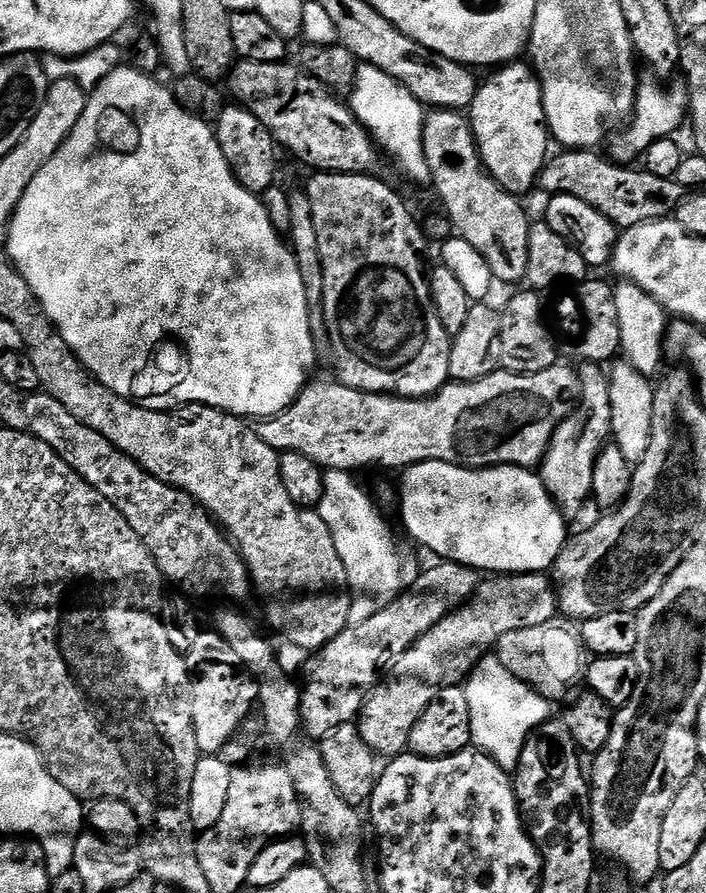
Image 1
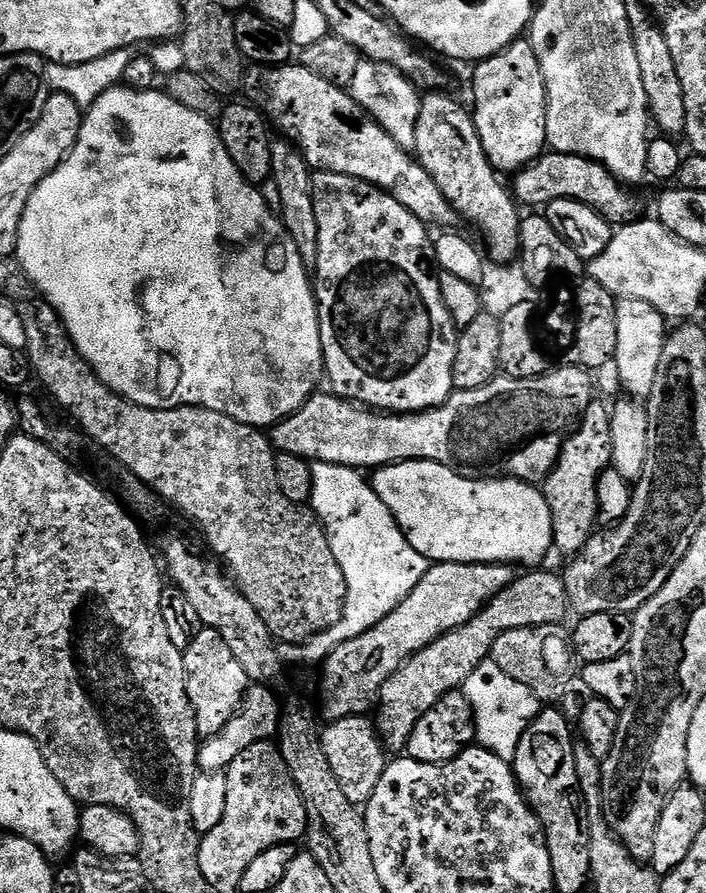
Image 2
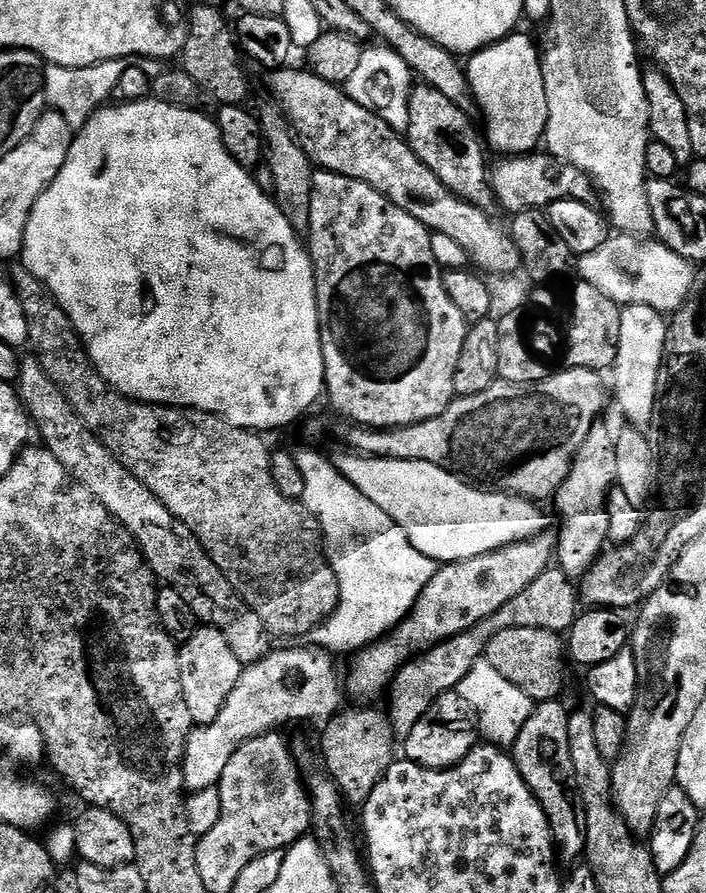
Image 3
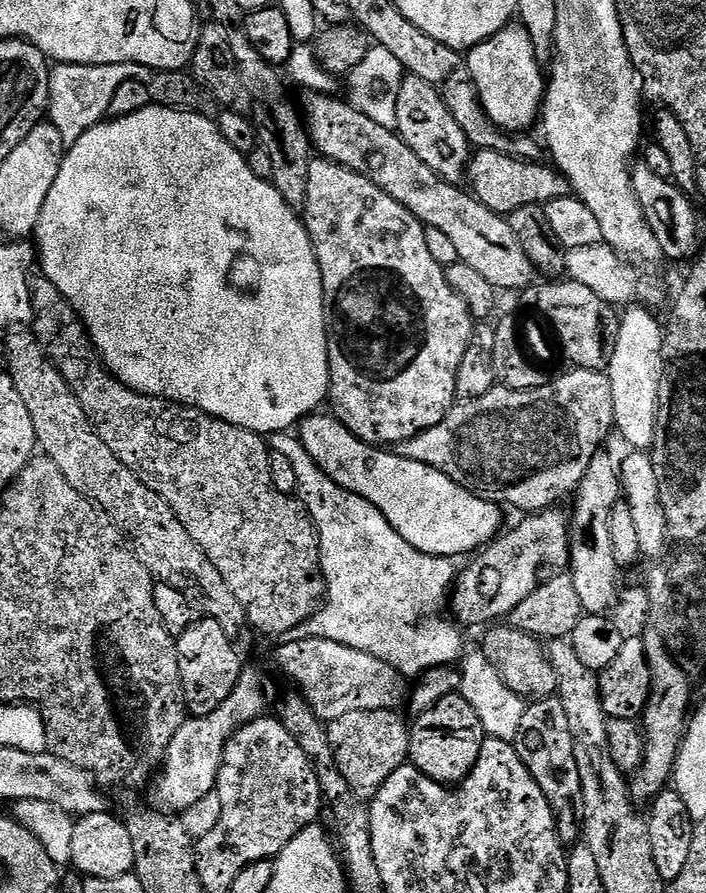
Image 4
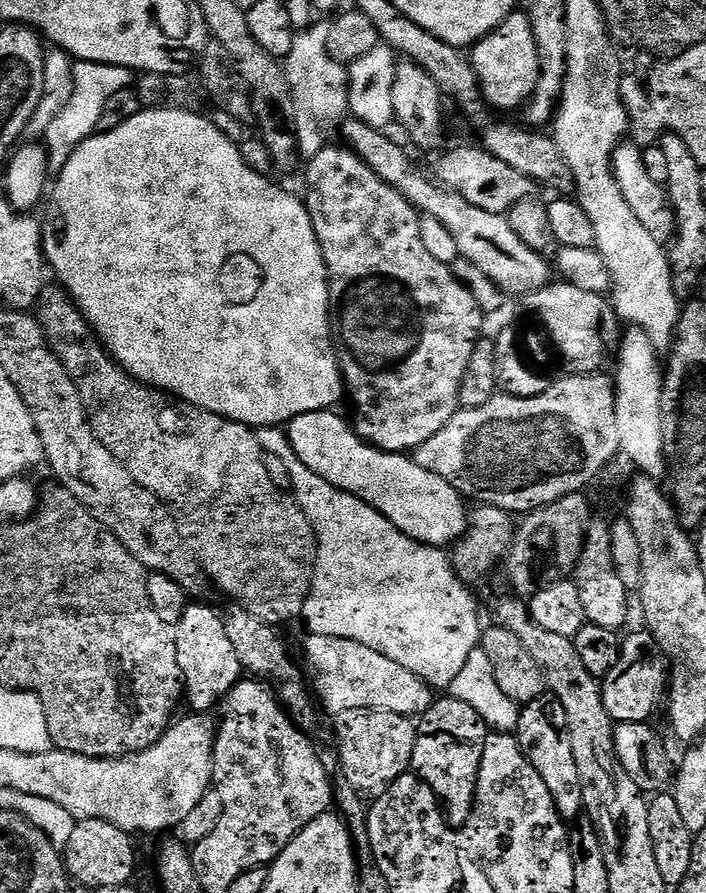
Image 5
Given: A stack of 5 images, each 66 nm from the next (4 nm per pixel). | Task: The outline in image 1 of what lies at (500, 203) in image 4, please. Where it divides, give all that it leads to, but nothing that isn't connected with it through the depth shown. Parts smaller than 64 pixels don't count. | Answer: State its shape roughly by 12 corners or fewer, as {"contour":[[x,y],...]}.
{"contour":[[560,150],[539,191],[582,198],[620,230],[667,220],[676,179]]}

